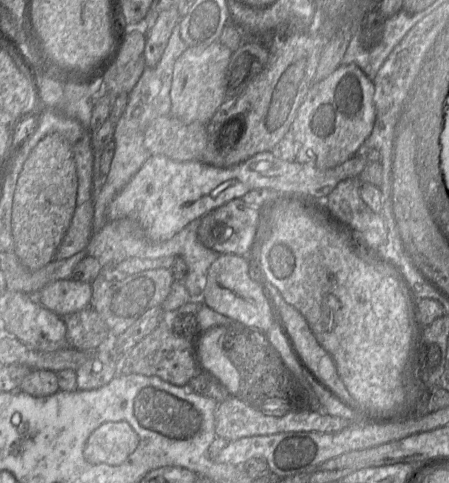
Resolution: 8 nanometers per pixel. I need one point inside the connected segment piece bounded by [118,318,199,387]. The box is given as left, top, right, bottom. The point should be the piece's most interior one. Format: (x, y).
(163, 353)

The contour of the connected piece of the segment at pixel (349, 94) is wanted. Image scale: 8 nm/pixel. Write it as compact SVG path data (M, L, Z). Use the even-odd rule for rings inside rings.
M341 64L327 78L314 82L291 125L296 160L326 170L355 156L374 127L374 92L374 82L355 64Z

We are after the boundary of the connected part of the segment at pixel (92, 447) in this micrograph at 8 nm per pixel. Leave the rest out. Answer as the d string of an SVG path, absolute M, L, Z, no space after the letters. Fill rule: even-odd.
M126 421L106 422L96 428L84 446L84 457L92 464L119 465L134 452L139 436Z

